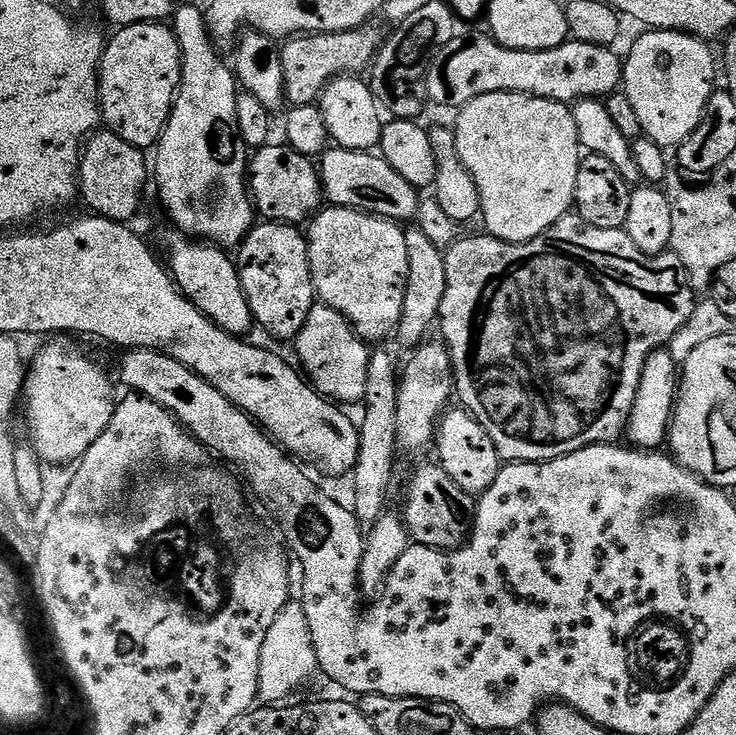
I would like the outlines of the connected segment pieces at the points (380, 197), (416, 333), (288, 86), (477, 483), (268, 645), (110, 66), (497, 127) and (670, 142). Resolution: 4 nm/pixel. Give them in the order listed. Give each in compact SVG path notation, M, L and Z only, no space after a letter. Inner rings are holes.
M332 146L319 157L318 171L327 203L337 208L357 208L371 216L383 216L385 220L397 222L414 219L420 208L420 200L416 197L419 196L418 189L406 182L406 178L379 154L351 152Z
M409 227L404 233L406 238L406 262L408 263L408 277L404 287L404 297L402 298L402 314L400 323L396 326L395 339L400 339L400 344L407 350L415 349L425 343L428 327L435 325L440 318L440 307L442 306L442 294L446 294L446 262L444 252L439 248L426 233L420 228Z
M375 23L363 24L360 28L351 28L345 32L318 32L315 34L300 34L295 38L283 41L280 53L282 54L282 74L284 75L284 94L289 105L316 104L324 87L335 80L337 76L345 74L360 74L376 59L380 51L382 32L375 28Z
M463 406L449 407L448 411L440 417L440 423L436 429L434 449L435 459L441 468L462 490L466 490L474 498L479 498L490 486L494 486L494 478L498 478L502 467L502 461L490 434L482 427Z
M290 600L279 612L274 623L266 632L259 659L259 694L261 703L272 706L283 703L310 676L317 673L319 664L314 650L313 635L307 621L305 608L298 600Z
M167 23L135 24L121 28L117 36L104 45L104 57L100 59L100 115L107 131L118 134L130 146L141 150L155 149L160 136L168 125L172 104L180 90L182 78L182 54L175 32Z
M499 92L474 98L457 116L458 158L478 186L487 235L507 244L525 244L573 211L582 149L569 105Z
M641 31L641 36L632 44L628 56L623 57L624 82L622 91L630 98L630 106L638 113L644 135L658 142L665 150L675 149L702 122L706 102L710 102L716 76L718 80L718 56L711 52L709 41L691 36L689 32Z

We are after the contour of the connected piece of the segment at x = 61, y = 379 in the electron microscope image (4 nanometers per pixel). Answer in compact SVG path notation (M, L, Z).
M52 338L48 345L41 350L36 356L36 361L31 361L30 367L27 369L24 378L24 390L22 393L22 412L24 408L24 420L28 423L28 436L30 441L30 447L37 456L40 457L41 461L45 465L51 466L51 464L69 464L69 466L75 465L81 460L86 454L86 450L90 450L90 446L94 446L94 442L98 442L98 438L102 438L102 434L106 430L106 426L110 426L110 418L114 418L114 410L118 403L118 395L112 389L112 380L108 377L108 372L99 364L96 360L91 360L78 345L75 344L75 339L72 338Z

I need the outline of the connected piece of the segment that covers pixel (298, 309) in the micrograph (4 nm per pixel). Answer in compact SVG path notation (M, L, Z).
M260 222L248 233L248 237L240 244L235 253L236 269L240 272L242 290L246 294L246 302L250 302L253 321L260 324L276 340L295 341L296 335L306 326L306 318L310 318L310 310L316 307L318 297L316 287L310 274L308 261L308 241L299 227L279 222Z

